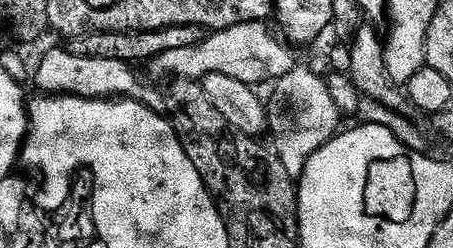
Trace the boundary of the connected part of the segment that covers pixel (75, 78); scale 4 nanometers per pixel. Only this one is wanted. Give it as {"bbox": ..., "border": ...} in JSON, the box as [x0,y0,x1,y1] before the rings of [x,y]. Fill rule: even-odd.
{"bbox":[37,49,165,114],"border":[[[68,49],[49,50],[41,67],[37,70],[38,91],[49,96],[72,96],[74,98],[130,98],[142,102],[151,112],[165,114],[165,95],[160,89],[148,86],[134,67],[119,60],[91,60],[83,56],[75,56]]]}

